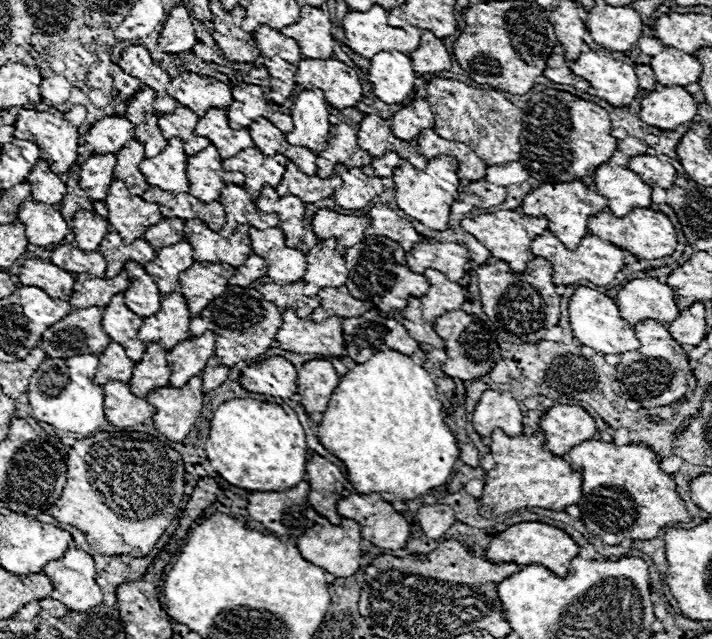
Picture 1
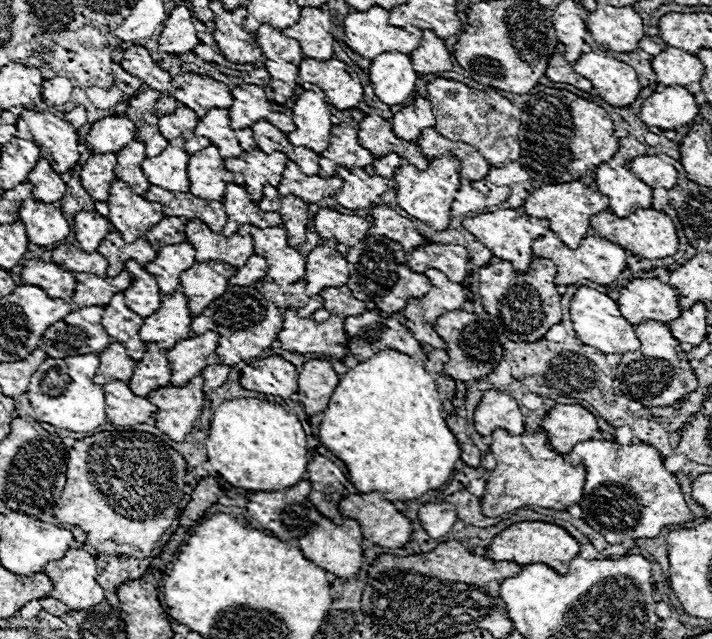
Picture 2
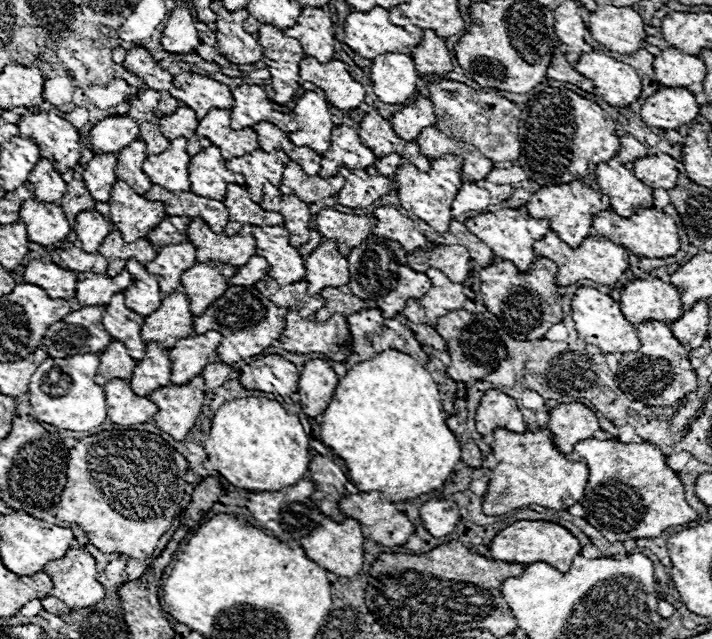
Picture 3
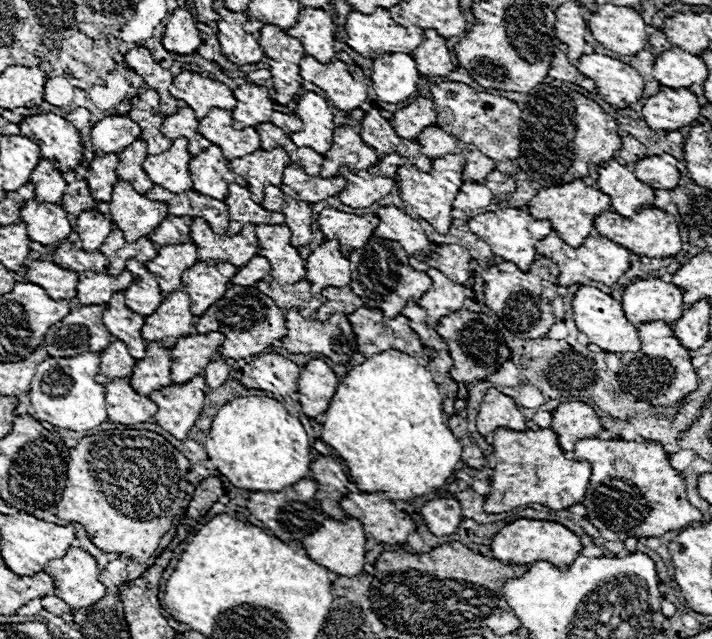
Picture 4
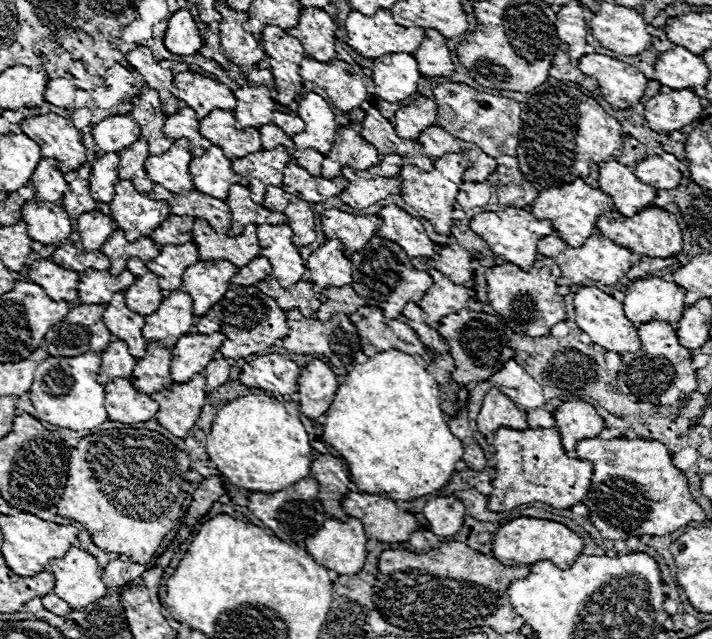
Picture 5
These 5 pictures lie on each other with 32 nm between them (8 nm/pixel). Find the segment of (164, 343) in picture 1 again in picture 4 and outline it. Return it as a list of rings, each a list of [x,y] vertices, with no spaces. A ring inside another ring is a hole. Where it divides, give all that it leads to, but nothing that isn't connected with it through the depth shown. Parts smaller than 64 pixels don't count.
[[[176,290],[170,292],[160,308],[146,316],[146,324],[142,328],[144,340],[158,342],[164,348],[172,348],[180,336],[190,336],[196,332],[194,316],[192,316],[192,300],[188,294]]]

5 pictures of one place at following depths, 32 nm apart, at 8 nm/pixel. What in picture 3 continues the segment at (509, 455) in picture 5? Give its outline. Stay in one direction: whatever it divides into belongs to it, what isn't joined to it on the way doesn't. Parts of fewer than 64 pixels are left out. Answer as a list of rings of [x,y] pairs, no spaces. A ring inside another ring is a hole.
[[[504,428],[494,430],[492,454],[498,464],[492,470],[488,492],[484,496],[484,514],[498,516],[520,506],[540,504],[552,510],[566,510],[572,504],[580,502],[588,484],[588,466],[584,462],[566,460],[564,454],[556,448],[552,432],[542,428],[538,432],[510,432]]]

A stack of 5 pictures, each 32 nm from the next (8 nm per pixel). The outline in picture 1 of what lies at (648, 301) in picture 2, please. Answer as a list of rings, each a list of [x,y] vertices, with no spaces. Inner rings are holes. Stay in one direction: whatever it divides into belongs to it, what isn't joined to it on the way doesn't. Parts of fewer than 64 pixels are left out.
[[[636,278],[624,284],[618,292],[616,304],[620,308],[620,316],[624,316],[624,320],[628,320],[632,326],[642,320],[668,324],[680,316],[674,290],[656,278]]]

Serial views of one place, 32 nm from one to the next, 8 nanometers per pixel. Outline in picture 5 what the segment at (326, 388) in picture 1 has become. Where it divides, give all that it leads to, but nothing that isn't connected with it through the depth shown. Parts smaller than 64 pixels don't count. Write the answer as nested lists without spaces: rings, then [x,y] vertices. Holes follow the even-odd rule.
[[[312,360],[308,366],[302,368],[298,376],[298,392],[302,394],[298,402],[300,412],[310,420],[316,420],[318,416],[326,414],[334,400],[336,390],[338,390],[336,374],[322,360]]]

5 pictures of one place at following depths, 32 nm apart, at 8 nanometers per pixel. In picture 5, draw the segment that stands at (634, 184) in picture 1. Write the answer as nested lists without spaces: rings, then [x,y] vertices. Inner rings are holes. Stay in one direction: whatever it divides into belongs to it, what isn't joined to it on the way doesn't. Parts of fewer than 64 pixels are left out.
[[[608,160],[600,164],[600,190],[610,194],[616,210],[624,216],[634,216],[646,208],[654,206],[656,188],[640,182],[630,166],[620,164],[618,160]]]

